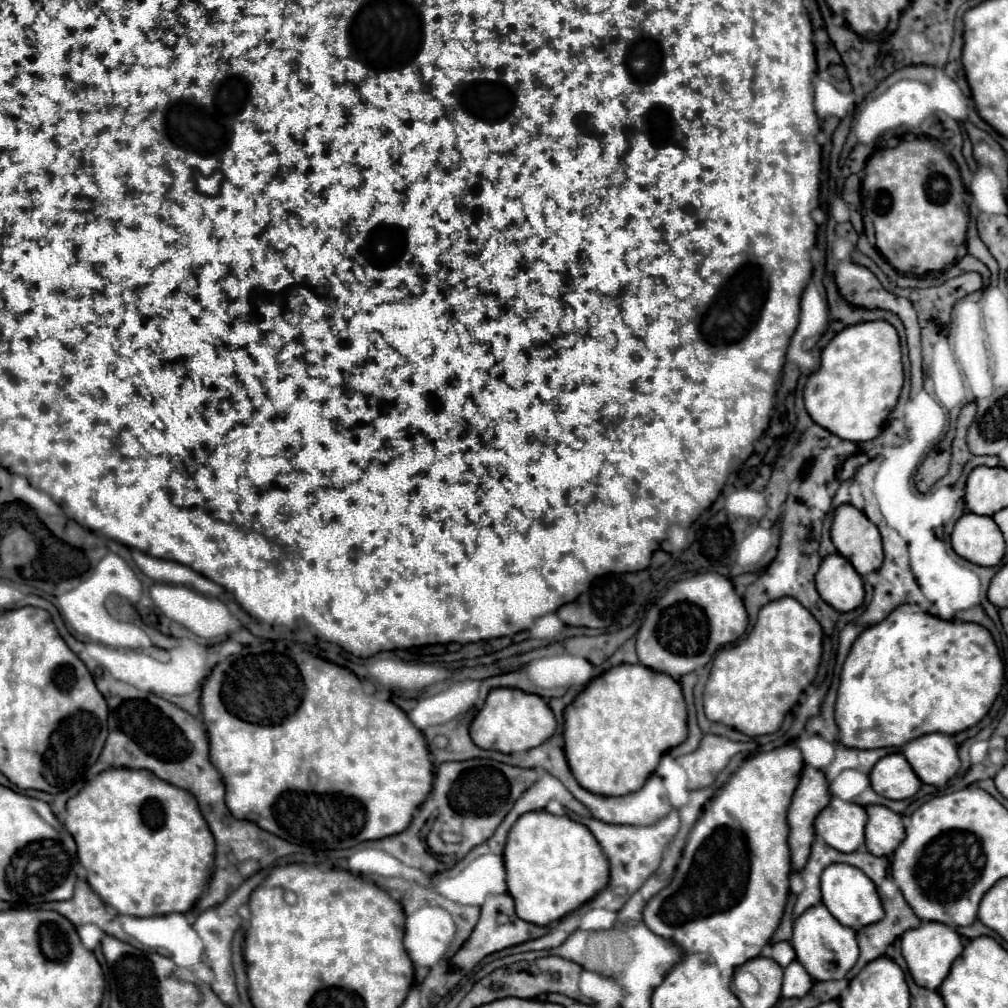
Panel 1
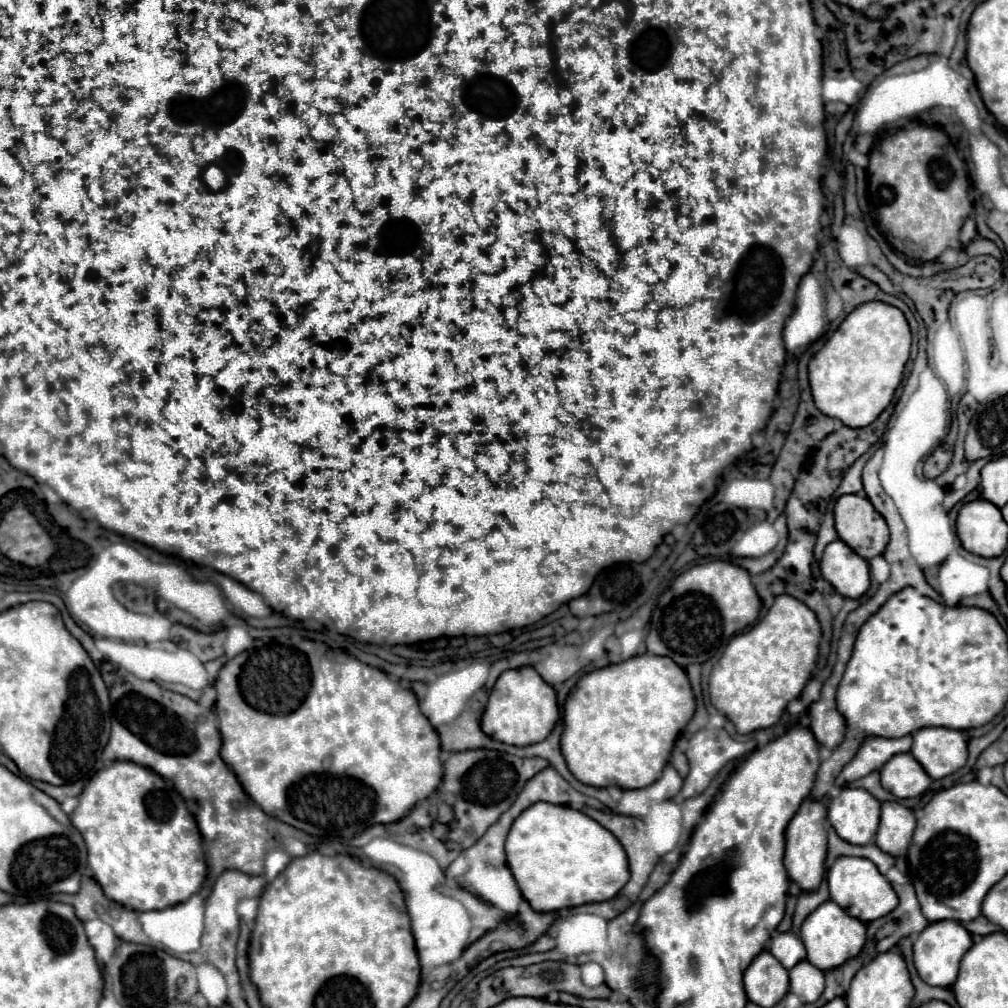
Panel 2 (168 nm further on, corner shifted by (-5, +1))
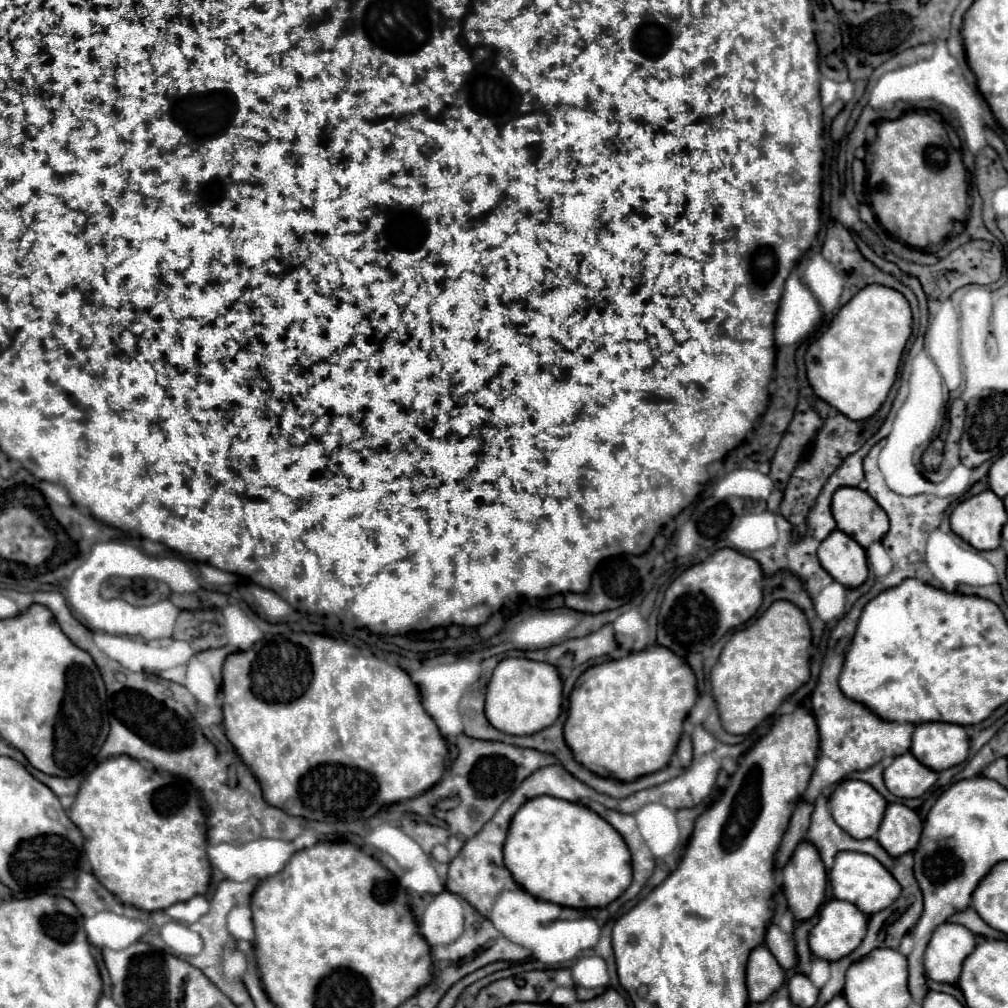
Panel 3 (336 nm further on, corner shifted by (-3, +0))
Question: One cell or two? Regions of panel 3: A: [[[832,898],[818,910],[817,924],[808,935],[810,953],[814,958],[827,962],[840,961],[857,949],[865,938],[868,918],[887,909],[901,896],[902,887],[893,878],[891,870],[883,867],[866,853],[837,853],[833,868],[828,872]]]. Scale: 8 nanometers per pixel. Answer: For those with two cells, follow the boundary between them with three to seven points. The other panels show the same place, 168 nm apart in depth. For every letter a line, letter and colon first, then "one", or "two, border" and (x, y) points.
A: two, border (833, 898), (847, 900), (868, 917)

